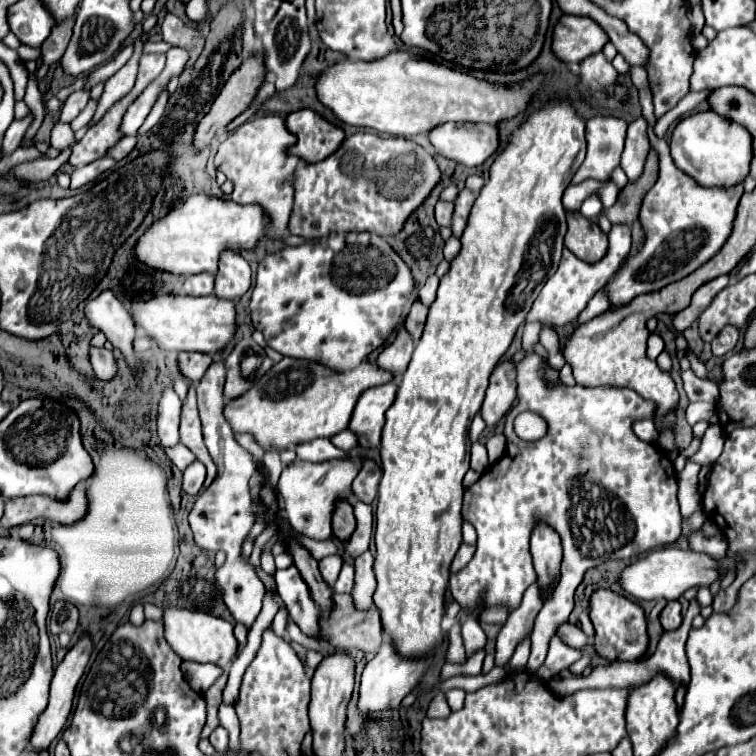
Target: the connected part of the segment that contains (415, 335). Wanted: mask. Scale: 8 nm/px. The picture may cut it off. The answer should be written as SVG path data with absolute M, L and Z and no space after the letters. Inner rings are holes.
M415 301L407 315L407 321L405 321L405 329L409 329L409 335L413 341L419 341L419 337L423 333L425 319L427 319L427 307L423 307L421 301Z

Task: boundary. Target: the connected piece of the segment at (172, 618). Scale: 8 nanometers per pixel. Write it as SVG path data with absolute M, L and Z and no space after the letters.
M167 603L163 607L163 625L165 625L165 639L171 645L171 649L181 657L189 661L199 663L215 663L221 667L227 667L233 657L237 655L237 639L233 635L233 625L221 617L213 617L203 611L191 611L181 609L177 605Z

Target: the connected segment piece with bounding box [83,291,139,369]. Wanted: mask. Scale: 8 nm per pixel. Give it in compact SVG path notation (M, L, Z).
M103 291L93 301L87 301L83 309L89 323L93 323L95 329L103 331L105 337L113 343L113 347L119 347L131 367L139 367L139 361L133 353L133 337L135 337L135 323L129 315L127 307L111 293Z

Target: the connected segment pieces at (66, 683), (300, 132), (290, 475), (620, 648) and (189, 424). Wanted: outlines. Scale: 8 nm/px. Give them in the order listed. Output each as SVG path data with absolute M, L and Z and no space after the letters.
M85 633L81 635L81 639L69 649L69 653L65 655L65 659L57 665L55 669L55 675L53 675L53 681L51 681L51 695L49 695L49 705L47 709L41 713L39 717L39 723L33 731L33 737L31 737L31 747L33 749L47 749L49 743L61 733L61 729L65 727L67 723L67 717L71 713L71 707L73 707L73 697L75 697L75 689L77 689L77 683L89 663L89 657L91 657L91 651L93 651L93 641L91 637Z
M311 109L291 113L285 119L285 127L297 137L295 145L289 147L289 153L305 163L319 163L327 159L345 139L345 133L339 127L331 125Z
M333 459L323 463L307 463L307 461L293 461L287 465L279 479L279 493L283 497L283 509L289 517L289 523L295 531L323 541L331 537L331 515L335 511L335 503L339 499L349 501L353 497L351 483L357 477L361 461L351 459Z
M601 589L595 591L591 597L591 621L595 625L595 651L599 657L613 661L613 659L621 659L621 661L637 661L645 655L647 645L649 645L649 635L647 635L647 621L645 621L645 613L639 605L635 605L633 601Z
M189 385L187 391L187 399L183 401L181 407L181 423L179 423L179 441L193 451L193 455L207 467L207 479L203 483L203 487L209 487L211 481L215 479L215 465L213 459L203 443L203 435L201 435L201 421L199 421L199 413L197 413L197 399L195 399L195 385Z

